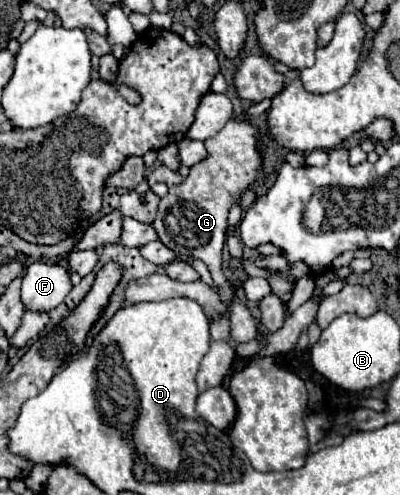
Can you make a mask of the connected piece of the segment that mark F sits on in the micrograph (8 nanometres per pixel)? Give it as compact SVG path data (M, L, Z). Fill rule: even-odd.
M33 262L23 276L21 298L27 310L53 310L71 292L69 270L59 264Z

